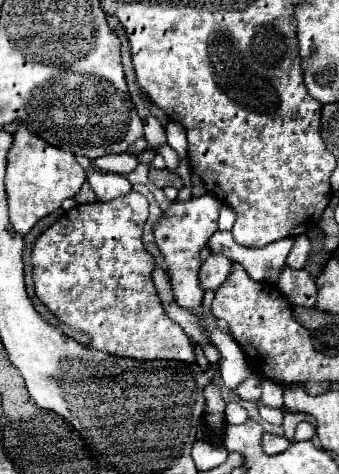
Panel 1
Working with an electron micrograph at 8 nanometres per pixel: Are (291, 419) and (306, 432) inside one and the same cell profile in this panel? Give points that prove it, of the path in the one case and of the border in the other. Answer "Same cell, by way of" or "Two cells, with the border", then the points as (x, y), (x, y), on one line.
Two cells, with the border (288, 440), (293, 438), (294, 430), (303, 421), (308, 421), (308, 423), (311, 423), (316, 428)

